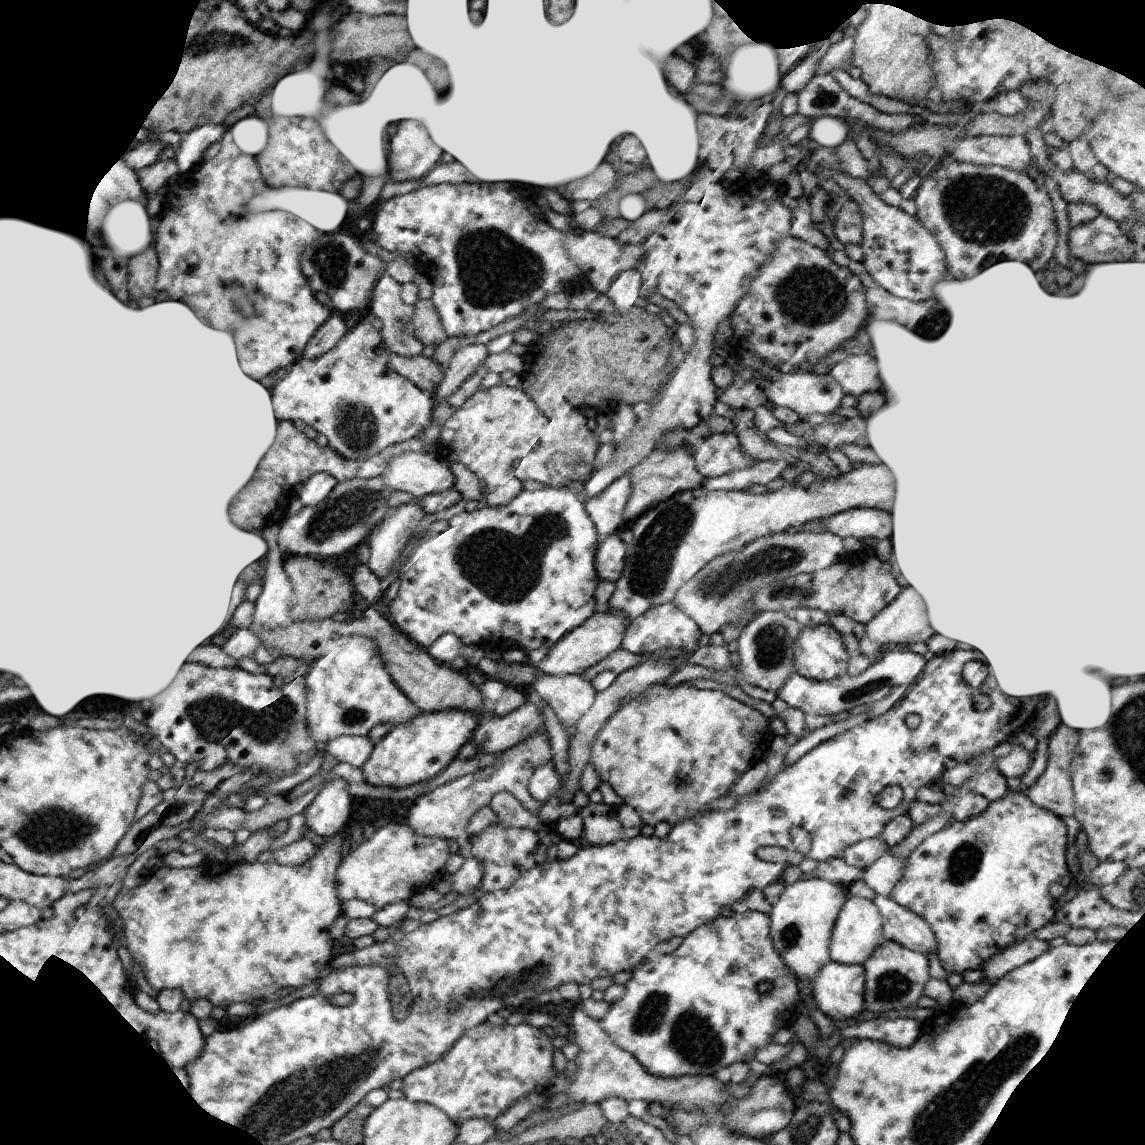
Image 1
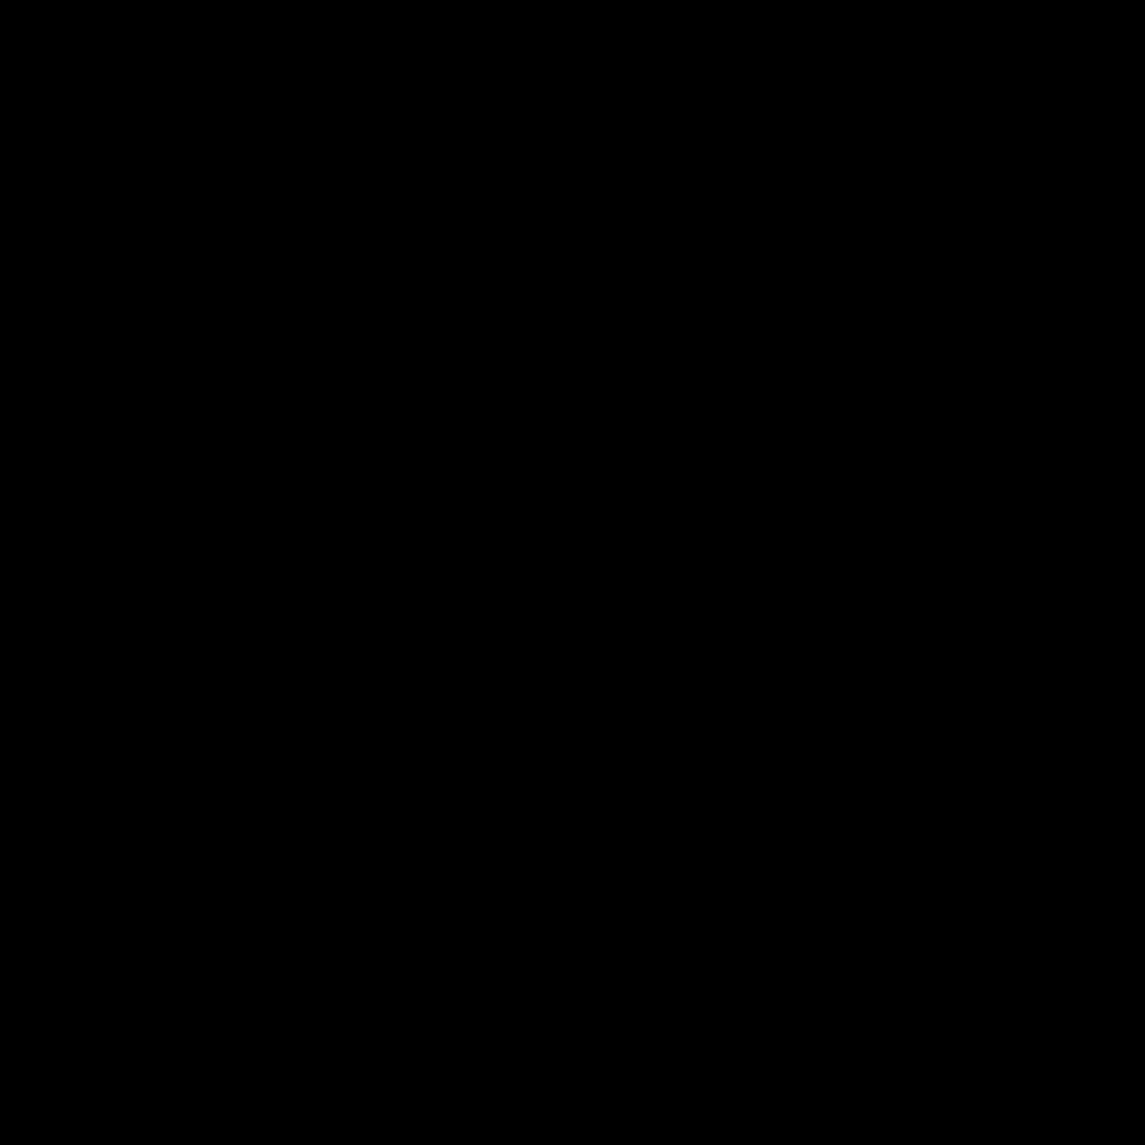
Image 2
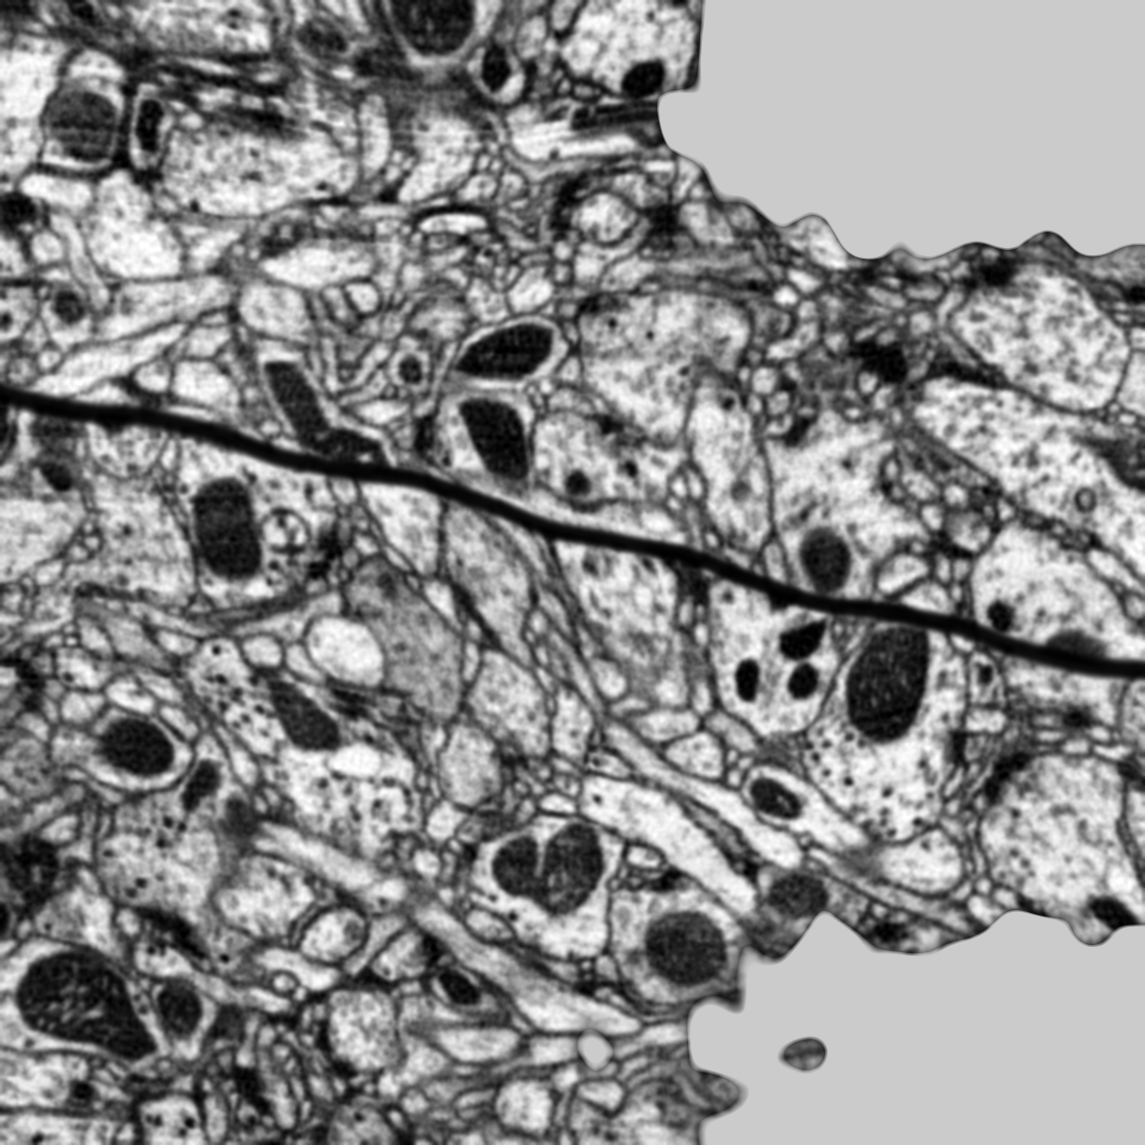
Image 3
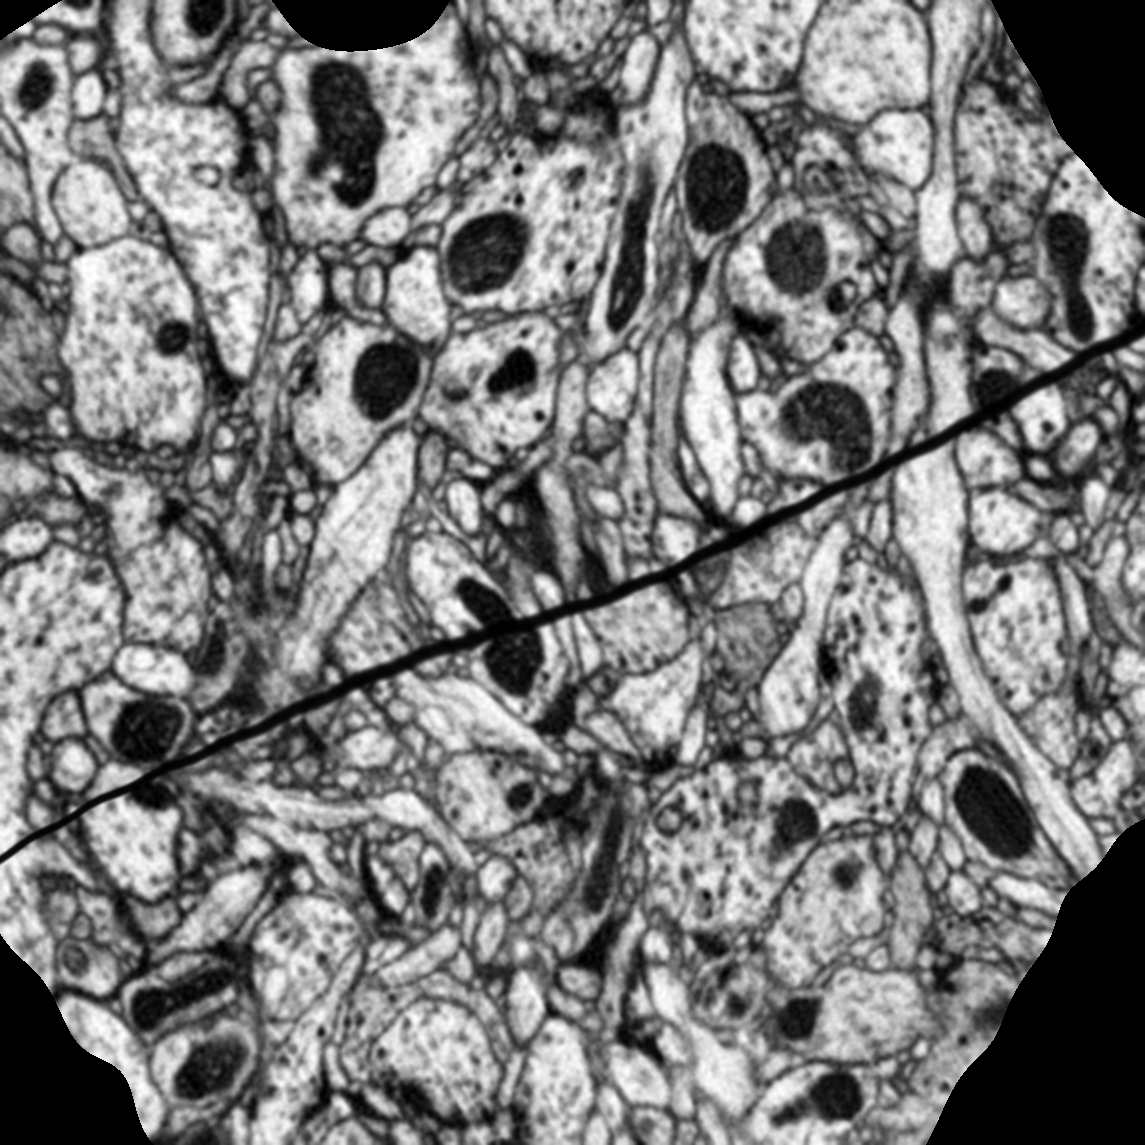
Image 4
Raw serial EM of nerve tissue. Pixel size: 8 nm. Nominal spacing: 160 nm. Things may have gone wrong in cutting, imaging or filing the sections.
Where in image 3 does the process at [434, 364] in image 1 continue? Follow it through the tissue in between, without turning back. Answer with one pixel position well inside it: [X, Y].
[471, 773]

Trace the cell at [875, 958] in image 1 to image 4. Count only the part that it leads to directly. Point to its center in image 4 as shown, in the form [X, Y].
[75, 766]

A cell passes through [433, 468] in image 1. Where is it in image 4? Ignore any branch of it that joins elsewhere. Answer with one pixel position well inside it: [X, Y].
[674, 538]

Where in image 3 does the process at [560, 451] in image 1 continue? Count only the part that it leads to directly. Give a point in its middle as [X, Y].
[513, 705]

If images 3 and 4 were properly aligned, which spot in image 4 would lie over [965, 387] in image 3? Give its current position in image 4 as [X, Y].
[220, 368]

